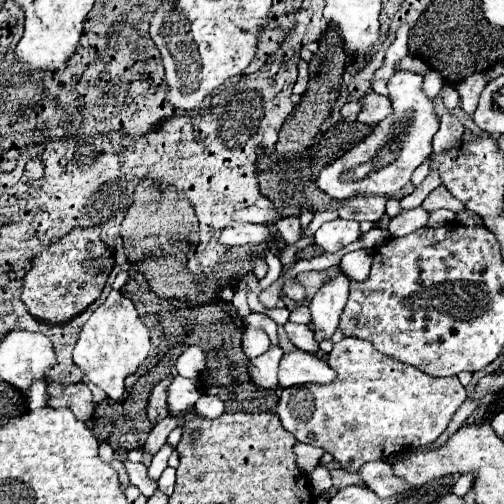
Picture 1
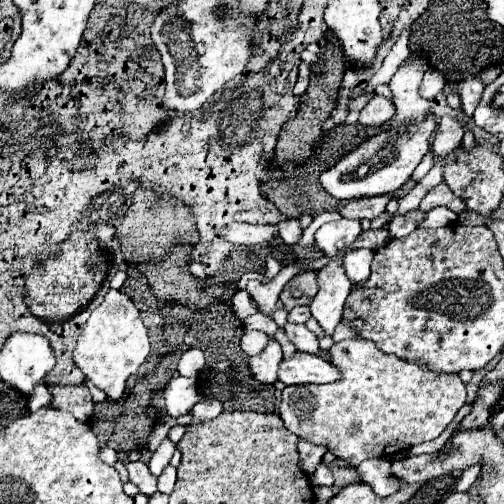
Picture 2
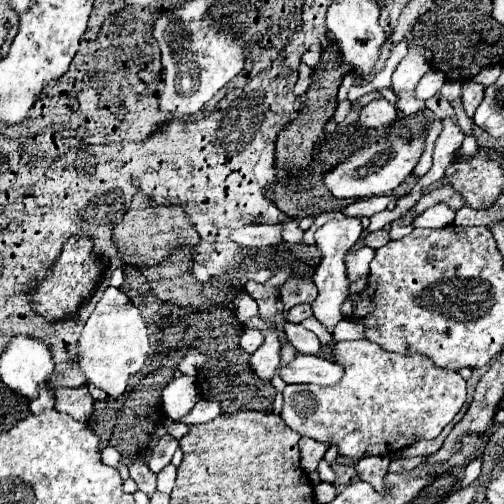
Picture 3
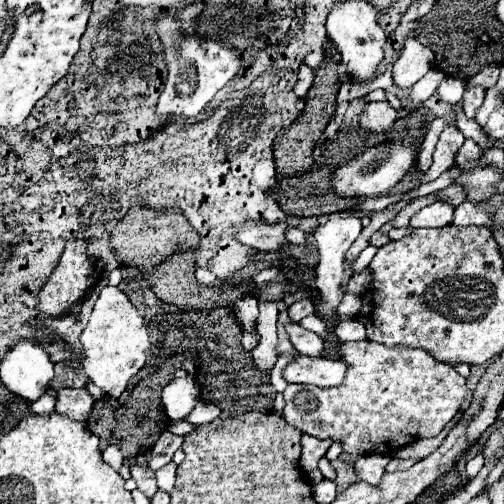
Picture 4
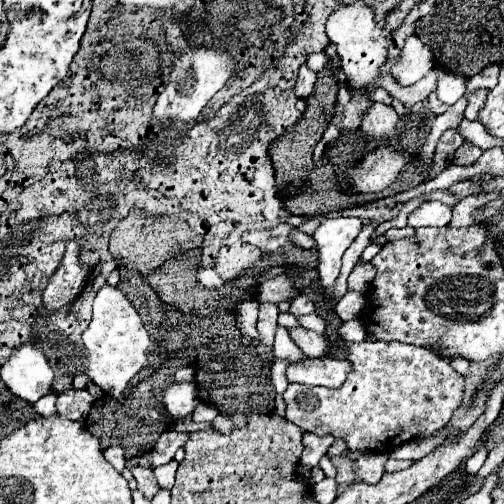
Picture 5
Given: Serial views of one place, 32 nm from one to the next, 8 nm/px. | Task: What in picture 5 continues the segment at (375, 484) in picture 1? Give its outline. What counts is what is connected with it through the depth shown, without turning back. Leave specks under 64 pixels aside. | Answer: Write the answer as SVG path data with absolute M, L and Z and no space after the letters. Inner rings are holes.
M364 452L354 460L356 478L368 484L378 484L384 474L384 464L388 460L386 452Z

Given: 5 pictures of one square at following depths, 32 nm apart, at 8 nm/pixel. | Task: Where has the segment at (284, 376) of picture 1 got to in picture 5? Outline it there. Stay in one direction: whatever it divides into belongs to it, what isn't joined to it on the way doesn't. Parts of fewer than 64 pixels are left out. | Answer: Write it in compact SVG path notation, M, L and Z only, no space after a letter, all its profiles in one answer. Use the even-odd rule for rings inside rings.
M302 358L298 364L290 364L286 370L288 382L340 388L350 372L348 360L336 358Z

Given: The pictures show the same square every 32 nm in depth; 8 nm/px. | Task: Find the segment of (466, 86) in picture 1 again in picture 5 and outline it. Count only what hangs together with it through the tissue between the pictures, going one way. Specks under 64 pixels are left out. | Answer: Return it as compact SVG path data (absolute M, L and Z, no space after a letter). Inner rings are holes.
M474 90L472 94L468 94L468 106L466 106L468 120L478 120L478 112L486 102L486 94L488 94L488 90Z

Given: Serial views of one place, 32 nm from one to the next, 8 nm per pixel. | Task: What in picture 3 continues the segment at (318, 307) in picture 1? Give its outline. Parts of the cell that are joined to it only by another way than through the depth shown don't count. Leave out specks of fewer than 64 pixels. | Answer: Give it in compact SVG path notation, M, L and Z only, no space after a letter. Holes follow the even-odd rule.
M340 218L340 220L330 220L326 222L322 228L316 230L316 246L322 252L322 262L316 268L314 274L314 282L318 286L318 296L316 300L310 304L312 306L312 314L316 320L320 320L320 324L332 334L334 326L342 320L342 304L346 300L346 296L350 294L350 280L346 278L346 266L344 266L344 256L346 252L356 244L356 240L362 234L362 224L358 218Z

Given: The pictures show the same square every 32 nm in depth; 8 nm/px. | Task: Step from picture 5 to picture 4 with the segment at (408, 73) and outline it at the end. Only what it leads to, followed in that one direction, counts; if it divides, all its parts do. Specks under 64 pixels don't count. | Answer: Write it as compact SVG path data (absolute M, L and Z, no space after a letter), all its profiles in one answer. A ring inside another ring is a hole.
M406 38L404 54L394 64L392 80L398 88L412 88L430 68L432 68L434 56L432 50L416 42L414 38Z

